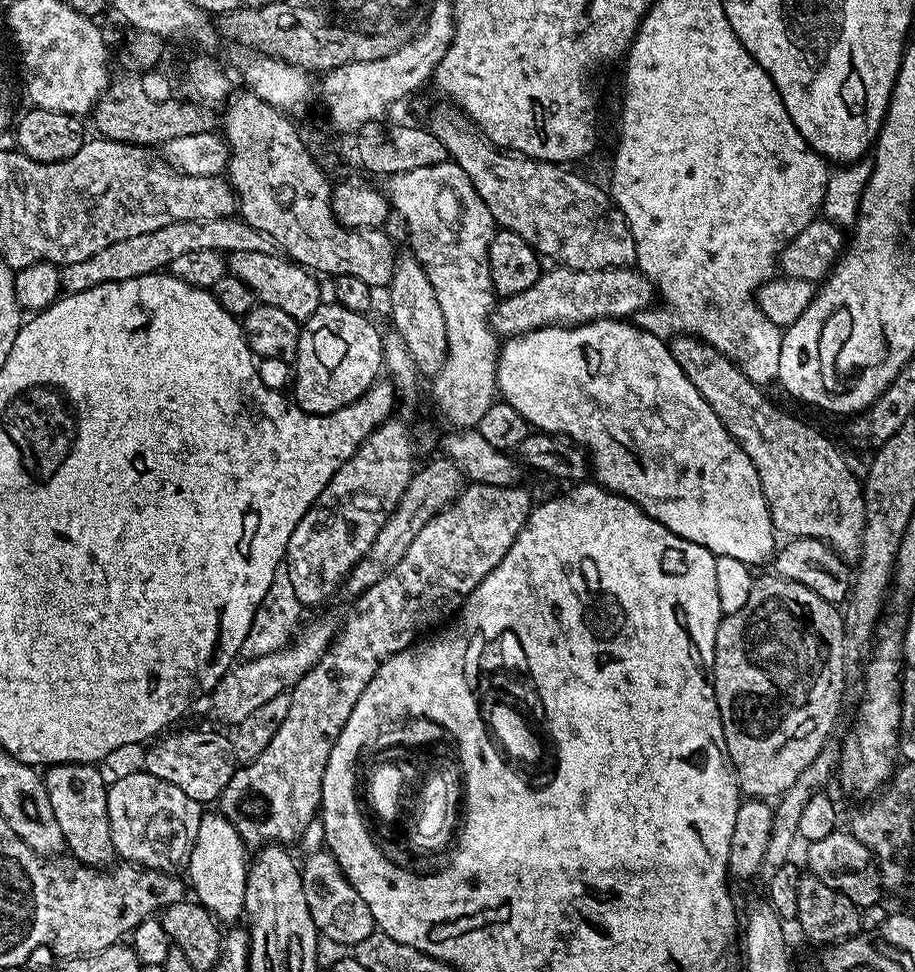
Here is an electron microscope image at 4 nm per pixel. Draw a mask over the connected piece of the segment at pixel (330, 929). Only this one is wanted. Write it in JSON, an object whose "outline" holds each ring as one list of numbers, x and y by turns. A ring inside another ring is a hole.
{"outline":[[331,851,312,852,305,858,300,868,302,886,306,894,306,906,310,906,310,914,316,923,317,933,336,944,351,946,362,942,374,931,372,915,362,902,358,890,354,890,351,882,344,877,344,871,340,869,340,863]]}

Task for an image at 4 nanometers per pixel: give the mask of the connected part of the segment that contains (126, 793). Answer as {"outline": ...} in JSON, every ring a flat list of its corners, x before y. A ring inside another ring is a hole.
{"outline":[[143,770,128,772,108,784,108,821,117,857,141,868,156,868,159,872,171,873,183,869,195,844,201,813,202,806,194,798,190,798,190,794,182,794,178,786,170,786,170,782,154,778]]}

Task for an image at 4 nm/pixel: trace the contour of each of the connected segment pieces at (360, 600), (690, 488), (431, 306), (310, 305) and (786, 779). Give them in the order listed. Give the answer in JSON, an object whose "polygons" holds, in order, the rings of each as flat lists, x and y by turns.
{"polygons":[[[469,483,447,508,425,519,414,542,406,546,402,562,390,569,377,584,355,597,356,612,345,618,344,625,338,628,319,662,290,690,286,722,278,726,278,734,270,738,270,746,266,746,256,760,237,767,219,798,219,813,233,824,249,849,259,850,266,844,291,845,291,840,298,839,311,826,315,816,317,819,321,811,322,774,330,750,334,750,334,742,338,742,338,734,342,734,342,726,346,726,346,718,350,718,350,710,354,710,358,698,362,698,362,690,370,686,370,678,374,678,384,660,417,643,441,622,455,617,468,595,496,569,502,558,506,558,506,550,514,546,534,507,533,493,520,487]],[[624,318,592,320,571,326,538,328,532,332,507,337,499,345,496,357,496,386,503,403,514,406,514,410,518,410,518,414,522,414,522,418,526,418,533,429,541,433,553,433,565,437,583,448,590,457,590,472,595,483,608,489,609,492,617,492,619,496,632,500,650,518,666,526,666,530,698,546,706,546,706,550,710,550,715,557,738,558,743,564,749,566,764,564,767,560,769,563,777,551,778,539,776,540,777,533,772,527,772,515,766,498,762,494,762,486,754,462,750,462,746,450,742,450,740,443,724,429,724,424,718,418,718,414,714,414,706,398,698,394,694,382,690,382,686,374,682,374,682,368,678,366,678,362,674,362,669,345,654,333,645,332,635,323,632,323,633,325,628,323,632,322]],[[411,254,397,255,396,268,392,271,390,291,390,312,393,329,397,331,406,348,414,358,417,371,428,378,435,377,438,369,445,364,448,356,448,339,446,338,446,322,442,316,442,308,438,304,438,296,434,286,426,277,426,270]],[[234,252,227,257,226,268,231,275,242,278,242,282,250,286,259,303,278,306,278,310,290,314,290,318,295,320,309,320,322,303,320,284,316,281,319,279,309,269,283,254]],[[769,574,753,579,750,598,738,610,727,613,721,619,714,646,714,666,712,667,712,693,716,696,718,714,722,722,722,730,726,738,726,750,736,772,736,780,740,783,741,793,748,798,778,798,790,786,794,786,794,778,818,758,825,744,829,743,832,727,836,724,836,715,840,712,840,695,844,692,844,668,846,657,844,654,844,617,837,605,826,602,826,598,818,598,814,590,806,590,798,582,783,580,782,577]]]}

